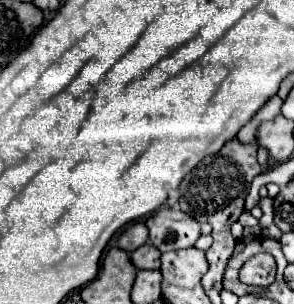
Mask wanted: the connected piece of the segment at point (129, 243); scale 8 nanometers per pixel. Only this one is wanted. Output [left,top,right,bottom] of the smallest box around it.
[117,222,147,252]

